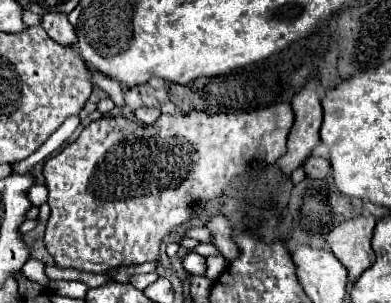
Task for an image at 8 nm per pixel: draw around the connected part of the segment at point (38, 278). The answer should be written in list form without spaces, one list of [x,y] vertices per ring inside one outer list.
[[[30,258],[30,260],[24,264],[22,274],[24,274],[26,280],[34,280],[34,282],[40,282],[40,284],[44,284],[44,286],[48,286],[48,282],[50,282],[50,280],[46,278],[46,274],[44,274],[44,262],[34,260],[34,258]]]

